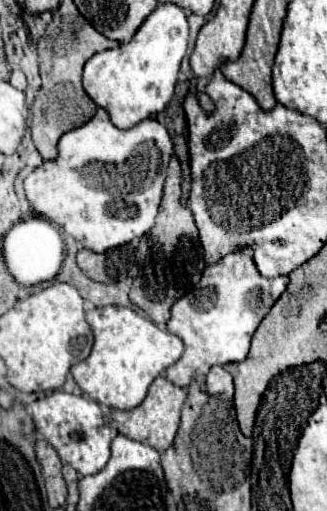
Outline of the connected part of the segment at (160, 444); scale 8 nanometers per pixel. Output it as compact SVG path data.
M157 377L151 383L145 401L139 407L135 407L131 411L113 411L109 423L121 435L125 435L125 437L129 437L133 441L145 443L145 445L149 445L149 447L153 447L153 449L163 453L163 451L167 451L173 445L175 433L177 433L177 427L179 427L179 413L181 413L185 397L187 397L185 389L173 385L165 377Z

